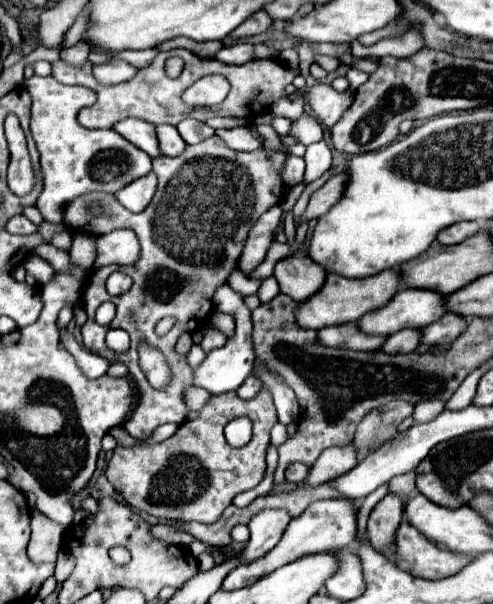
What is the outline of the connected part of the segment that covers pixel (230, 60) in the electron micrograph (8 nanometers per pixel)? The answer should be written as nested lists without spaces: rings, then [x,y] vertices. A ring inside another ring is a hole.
[[[235,44],[235,46],[225,46],[221,48],[215,58],[225,64],[245,64],[253,60],[253,46],[251,44]]]

